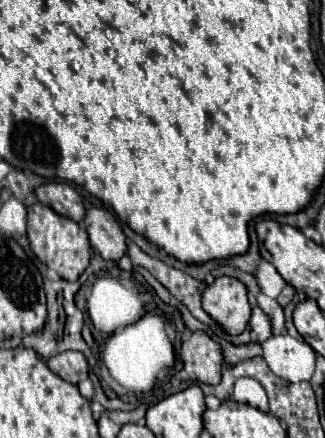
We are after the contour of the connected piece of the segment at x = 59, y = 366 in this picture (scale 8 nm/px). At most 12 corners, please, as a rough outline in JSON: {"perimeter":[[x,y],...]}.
{"perimeter":[[62,352],[48,366],[64,380],[88,378],[82,352]]}

